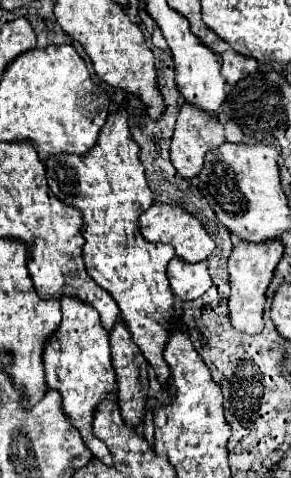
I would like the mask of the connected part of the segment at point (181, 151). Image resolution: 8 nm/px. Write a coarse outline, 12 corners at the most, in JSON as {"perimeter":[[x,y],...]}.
{"perimeter":[[184,103],[170,161],[184,179],[198,177],[204,155],[224,143],[224,125]]}

